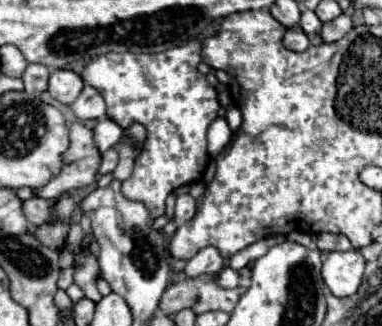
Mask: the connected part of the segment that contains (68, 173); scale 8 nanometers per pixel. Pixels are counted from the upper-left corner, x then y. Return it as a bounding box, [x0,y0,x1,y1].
[36,122,100,200]

